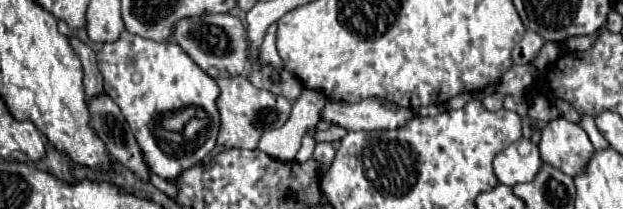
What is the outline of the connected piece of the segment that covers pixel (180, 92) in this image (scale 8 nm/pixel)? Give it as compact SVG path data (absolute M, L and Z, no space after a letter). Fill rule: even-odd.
M125 29L117 41L103 45L103 49L97 53L97 63L105 79L105 93L119 105L151 173L159 175L165 181L173 181L185 169L201 163L203 157L215 147L219 129L215 99L219 97L219 87L189 59L189 55L183 53L177 43L157 43L133 35ZM189 105L203 109L209 119L205 137L195 137L191 143L185 141L183 133L167 131L161 125L163 113L179 111Z

